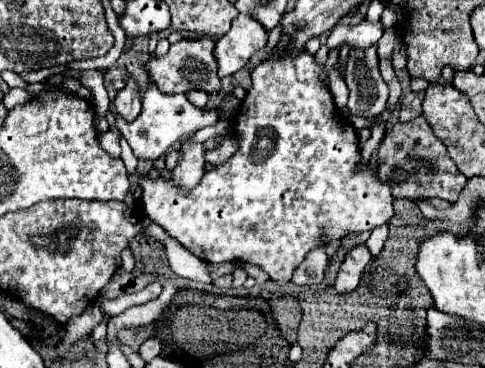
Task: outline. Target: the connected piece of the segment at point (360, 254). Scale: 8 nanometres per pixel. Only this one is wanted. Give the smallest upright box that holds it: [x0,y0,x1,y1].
[334,246,372,294]

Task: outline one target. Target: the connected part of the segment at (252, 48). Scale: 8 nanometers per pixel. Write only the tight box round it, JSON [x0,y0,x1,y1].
[214,14,268,78]

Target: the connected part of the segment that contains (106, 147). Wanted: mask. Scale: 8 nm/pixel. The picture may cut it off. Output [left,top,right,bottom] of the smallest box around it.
[98,130,120,158]

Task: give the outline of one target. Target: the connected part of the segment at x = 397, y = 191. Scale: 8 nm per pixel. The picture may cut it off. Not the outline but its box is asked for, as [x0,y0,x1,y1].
[376,118,466,202]

